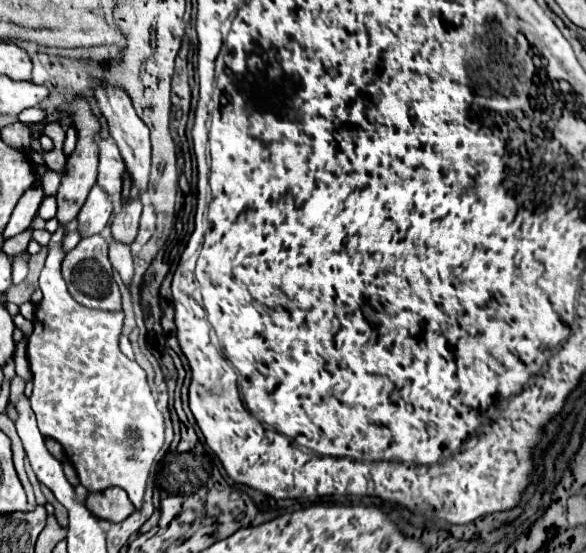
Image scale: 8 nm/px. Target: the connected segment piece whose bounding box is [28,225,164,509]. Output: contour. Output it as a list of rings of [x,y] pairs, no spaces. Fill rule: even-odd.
[[[60,225],[46,245],[48,257],[40,273],[40,289],[44,293],[44,299],[36,305],[34,331],[28,337],[28,361],[34,379],[30,405],[36,415],[40,433],[44,437],[56,439],[62,445],[68,461],[74,465],[80,477],[82,487],[86,487],[90,493],[104,491],[108,487],[122,487],[128,493],[132,505],[136,509],[142,509],[148,473],[156,453],[164,443],[164,417],[150,393],[146,373],[118,347],[124,325],[124,311],[90,309],[74,301],[74,297],[70,295],[60,273],[62,259],[66,257],[62,241],[64,227]]]

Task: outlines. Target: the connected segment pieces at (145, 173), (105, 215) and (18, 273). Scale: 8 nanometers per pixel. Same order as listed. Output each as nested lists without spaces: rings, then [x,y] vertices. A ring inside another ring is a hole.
[[[102,83],[96,87],[96,101],[98,101],[102,115],[108,121],[108,127],[110,127],[112,137],[116,139],[116,145],[122,151],[126,169],[132,179],[132,187],[136,189],[136,193],[144,193],[148,187],[148,177],[150,177],[150,131],[148,131],[148,127],[132,109],[132,101],[130,101],[128,93],[124,93],[124,89]]]
[[[94,185],[92,191],[88,193],[84,207],[78,213],[78,229],[80,229],[82,237],[102,233],[104,227],[108,225],[110,215],[112,215],[110,195],[100,185]]]
[[[22,253],[22,257],[13,257],[12,270],[12,282],[18,285],[28,274],[28,253]]]

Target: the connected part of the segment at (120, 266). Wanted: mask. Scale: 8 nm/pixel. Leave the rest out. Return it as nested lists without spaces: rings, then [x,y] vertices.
[[[112,241],[112,243],[110,243],[110,263],[112,263],[112,267],[120,273],[124,285],[130,287],[130,281],[132,281],[132,277],[134,277],[134,263],[132,263],[130,247],[126,247],[126,245],[116,245],[116,243]]]

